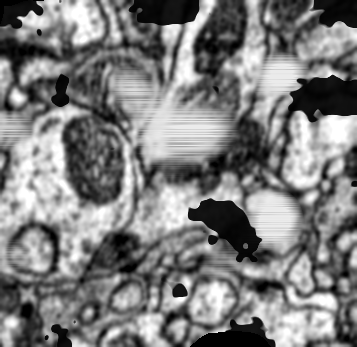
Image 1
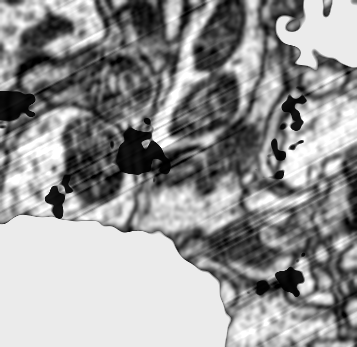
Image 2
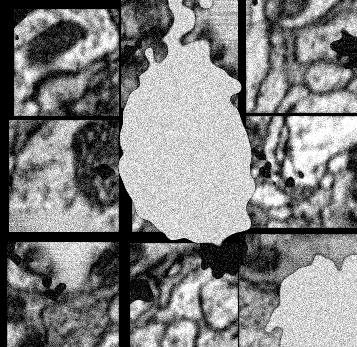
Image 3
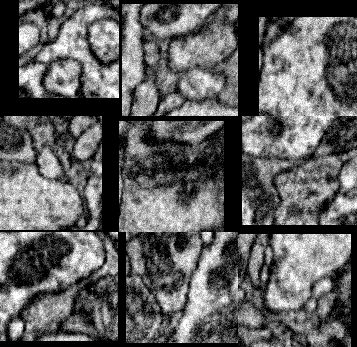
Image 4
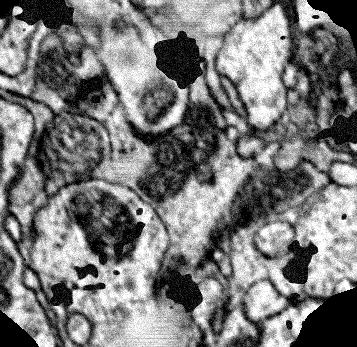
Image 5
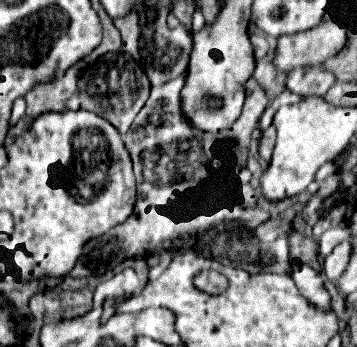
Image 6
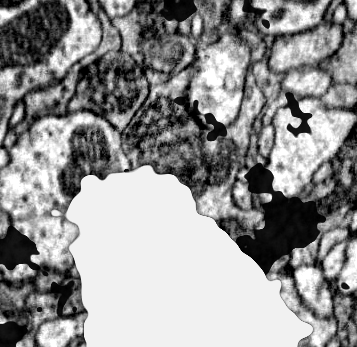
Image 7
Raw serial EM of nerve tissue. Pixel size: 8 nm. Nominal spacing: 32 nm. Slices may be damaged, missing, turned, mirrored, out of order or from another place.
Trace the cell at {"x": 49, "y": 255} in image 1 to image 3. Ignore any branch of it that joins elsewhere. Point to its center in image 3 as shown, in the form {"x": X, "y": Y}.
{"x": 40, "y": 262}

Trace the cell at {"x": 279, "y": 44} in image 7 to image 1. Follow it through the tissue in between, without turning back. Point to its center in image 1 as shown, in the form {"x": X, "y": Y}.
{"x": 333, "y": 38}

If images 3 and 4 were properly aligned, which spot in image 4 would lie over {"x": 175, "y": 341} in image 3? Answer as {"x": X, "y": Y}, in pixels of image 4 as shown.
{"x": 62, "y": 80}

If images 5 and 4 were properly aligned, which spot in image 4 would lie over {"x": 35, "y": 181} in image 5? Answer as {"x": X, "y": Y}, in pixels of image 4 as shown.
{"x": 63, "y": 311}

